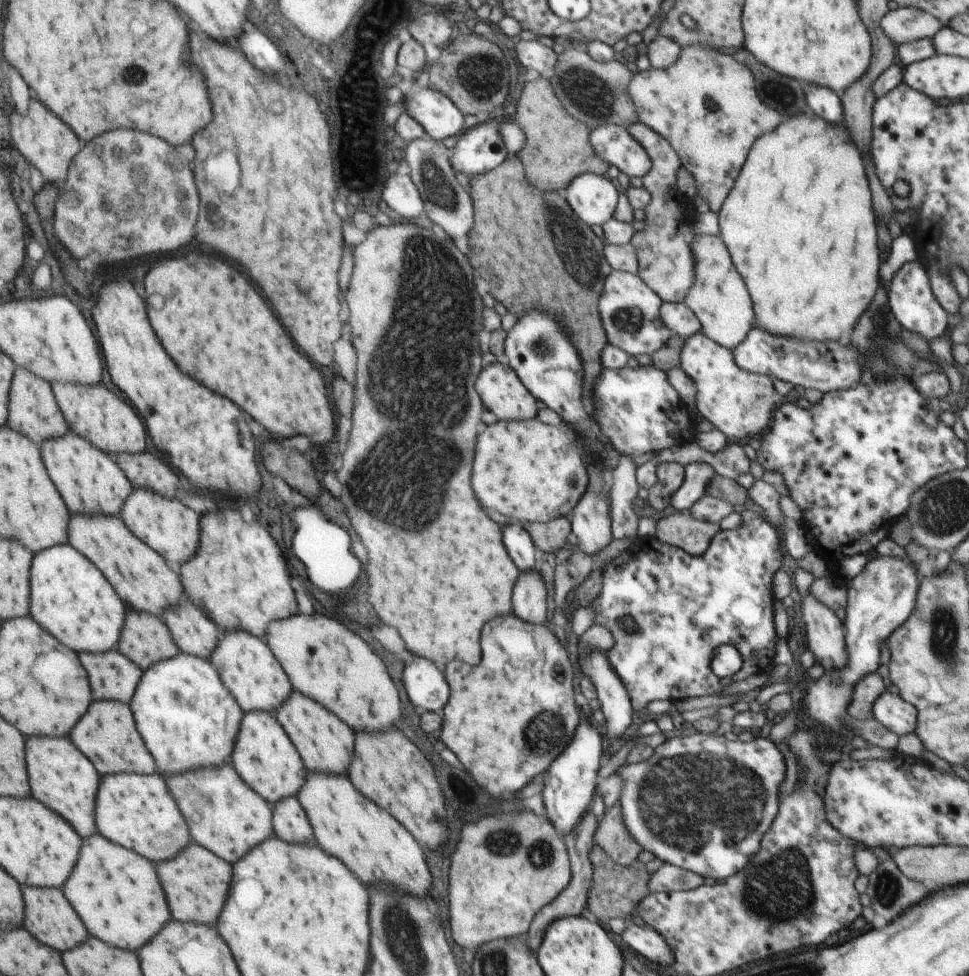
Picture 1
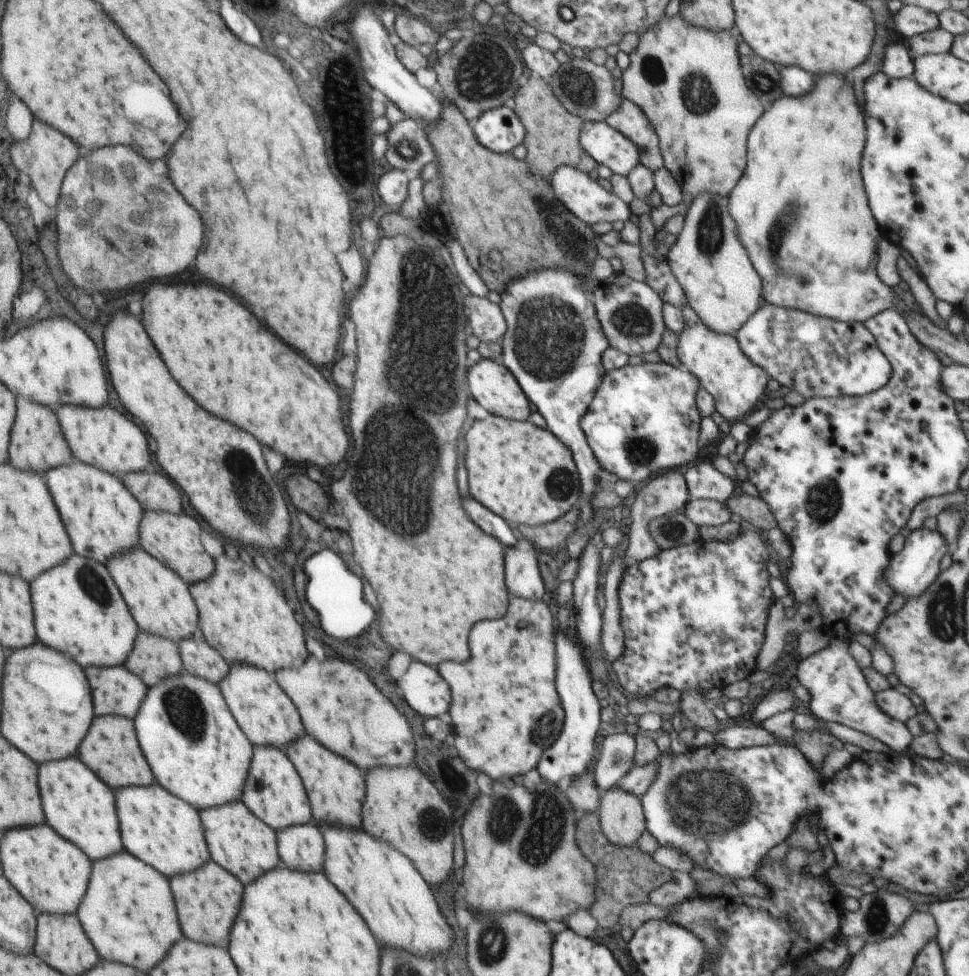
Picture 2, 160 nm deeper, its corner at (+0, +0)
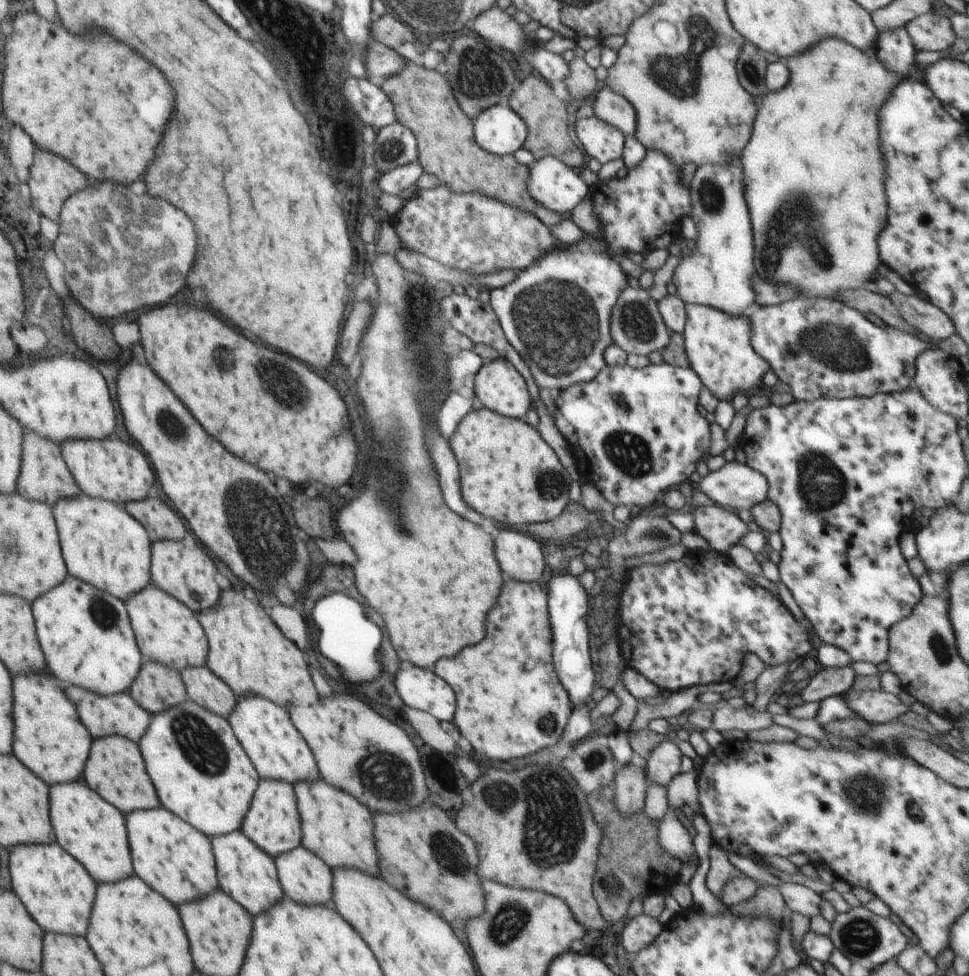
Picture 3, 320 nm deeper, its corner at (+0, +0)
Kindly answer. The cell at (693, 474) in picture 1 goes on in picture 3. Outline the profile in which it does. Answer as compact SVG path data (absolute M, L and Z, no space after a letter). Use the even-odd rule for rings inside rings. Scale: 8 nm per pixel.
M735 459L726 461L718 471L710 472L704 479L695 478L689 488L699 488L707 494L716 504L730 506L732 510L751 510L758 503L768 500L769 482L767 478L757 470L751 468L748 463L740 463Z

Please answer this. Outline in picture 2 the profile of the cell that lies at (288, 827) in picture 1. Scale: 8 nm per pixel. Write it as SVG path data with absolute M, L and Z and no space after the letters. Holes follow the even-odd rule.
M312 822L279 831L277 847L282 866L300 872L320 872L324 862L324 840Z

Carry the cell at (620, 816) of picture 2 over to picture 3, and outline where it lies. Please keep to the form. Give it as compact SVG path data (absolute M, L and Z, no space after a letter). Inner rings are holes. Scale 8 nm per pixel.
M628 763L617 769L613 785L614 802L624 818L630 818L644 808L644 798L648 786L649 778L645 766Z

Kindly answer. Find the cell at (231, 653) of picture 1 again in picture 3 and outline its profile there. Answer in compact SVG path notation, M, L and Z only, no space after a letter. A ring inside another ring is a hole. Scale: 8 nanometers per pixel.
M242 697L237 700L236 708L231 712L228 722L255 766L260 781L286 781L294 786L296 783L312 783L321 778L308 743L296 730L285 708L262 697Z

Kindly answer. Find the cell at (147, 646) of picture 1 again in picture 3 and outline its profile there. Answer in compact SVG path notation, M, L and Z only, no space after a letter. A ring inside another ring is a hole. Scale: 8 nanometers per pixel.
M146 660L128 693L151 716L162 714L188 698L180 672Z

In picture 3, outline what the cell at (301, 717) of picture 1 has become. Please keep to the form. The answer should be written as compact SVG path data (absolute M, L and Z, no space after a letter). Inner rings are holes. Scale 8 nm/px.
M322 778L312 783L296 783L294 790L303 830L300 846L312 854L318 854L317 857L324 860L332 870L352 868L368 876L380 876L372 813L356 797L338 791Z

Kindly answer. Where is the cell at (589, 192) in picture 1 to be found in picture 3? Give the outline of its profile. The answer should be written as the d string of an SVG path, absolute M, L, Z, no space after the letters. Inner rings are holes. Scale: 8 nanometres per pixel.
M543 156L530 165L525 186L529 195L543 206L554 212L567 212L571 216L572 210L580 204L588 194L588 186L582 181L579 174L566 163L556 160L555 156Z

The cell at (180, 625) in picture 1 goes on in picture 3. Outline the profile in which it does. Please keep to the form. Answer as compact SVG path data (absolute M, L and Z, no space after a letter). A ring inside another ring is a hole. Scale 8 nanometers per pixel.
M206 666L188 667L180 673L187 696L193 703L228 720L238 698L223 680Z

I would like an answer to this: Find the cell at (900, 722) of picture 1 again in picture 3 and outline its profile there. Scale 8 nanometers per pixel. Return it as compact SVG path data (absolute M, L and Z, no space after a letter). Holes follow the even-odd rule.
M882 690L856 691L847 694L847 706L868 723L888 723L899 719L908 710L900 699Z

